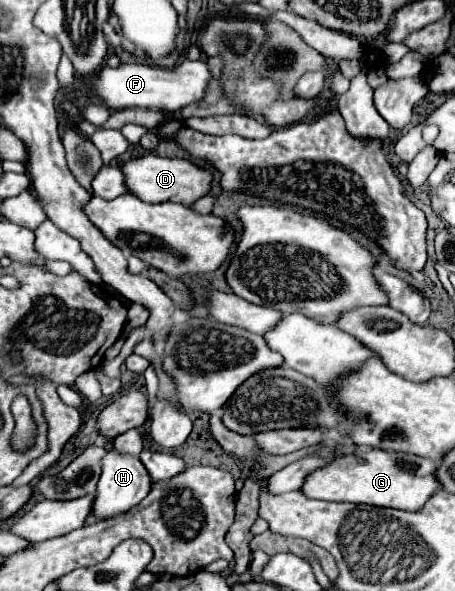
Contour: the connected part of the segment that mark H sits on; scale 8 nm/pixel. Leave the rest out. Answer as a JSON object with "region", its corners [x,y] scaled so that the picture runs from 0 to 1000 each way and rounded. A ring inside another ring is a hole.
{"region":[[[244,758],[231,765],[222,782],[226,782],[226,802],[213,819],[213,843],[204,853],[204,873],[213,873],[218,880],[235,880],[235,876],[248,876],[266,866],[279,866],[292,856],[301,856],[327,836],[336,812],[327,809],[327,799],[319,795],[319,788],[305,782],[305,772],[270,768],[262,761]]]}

